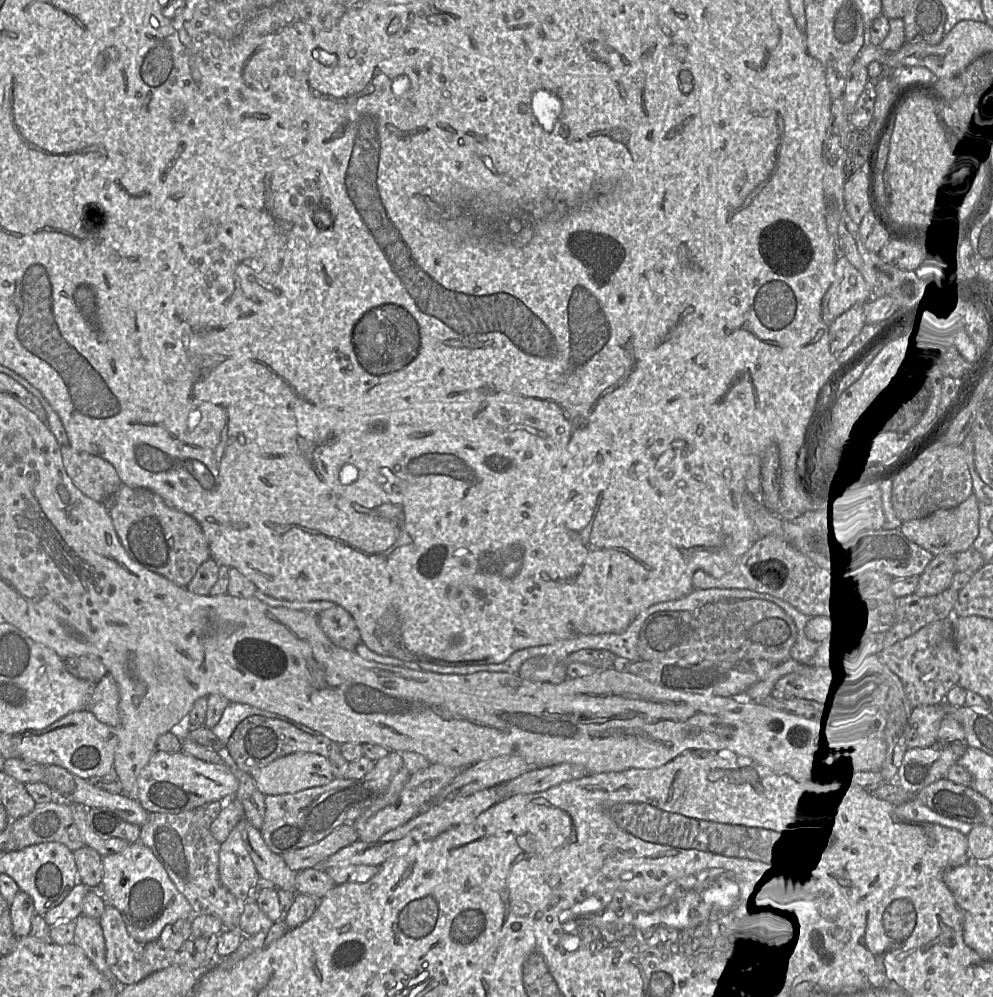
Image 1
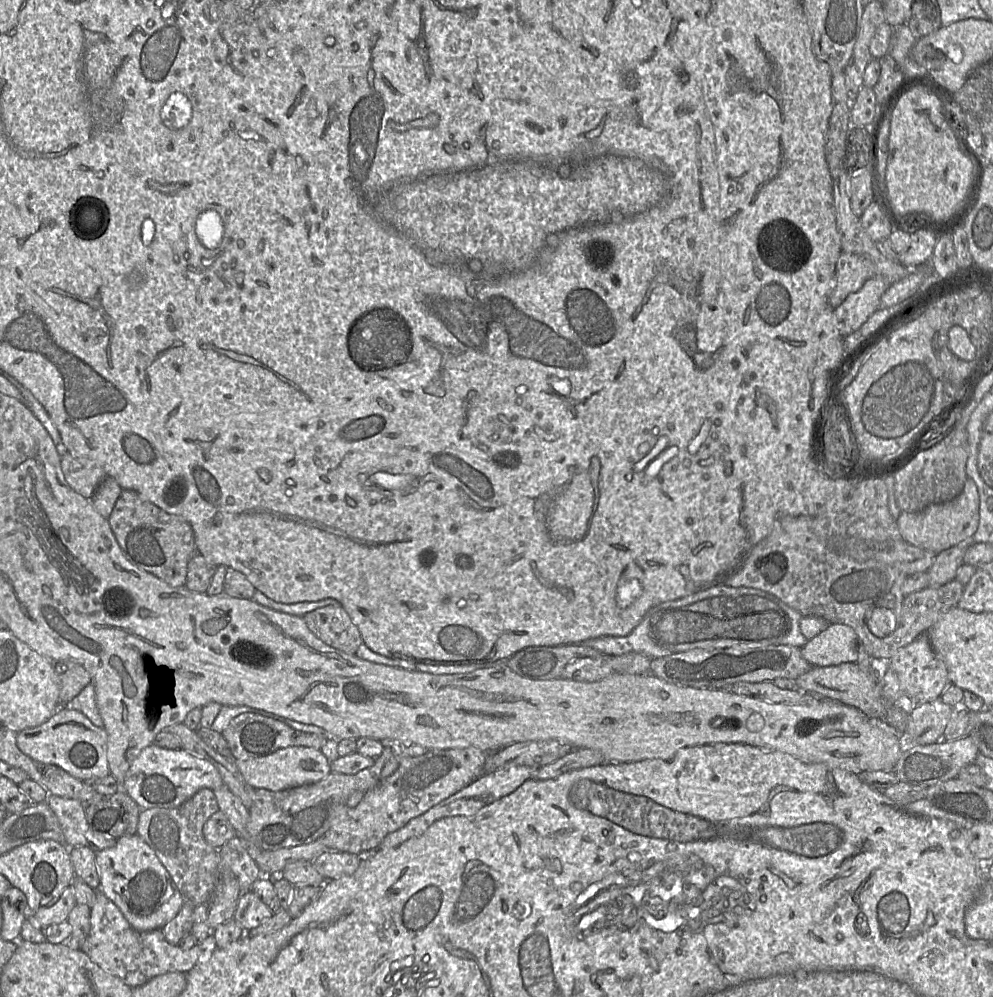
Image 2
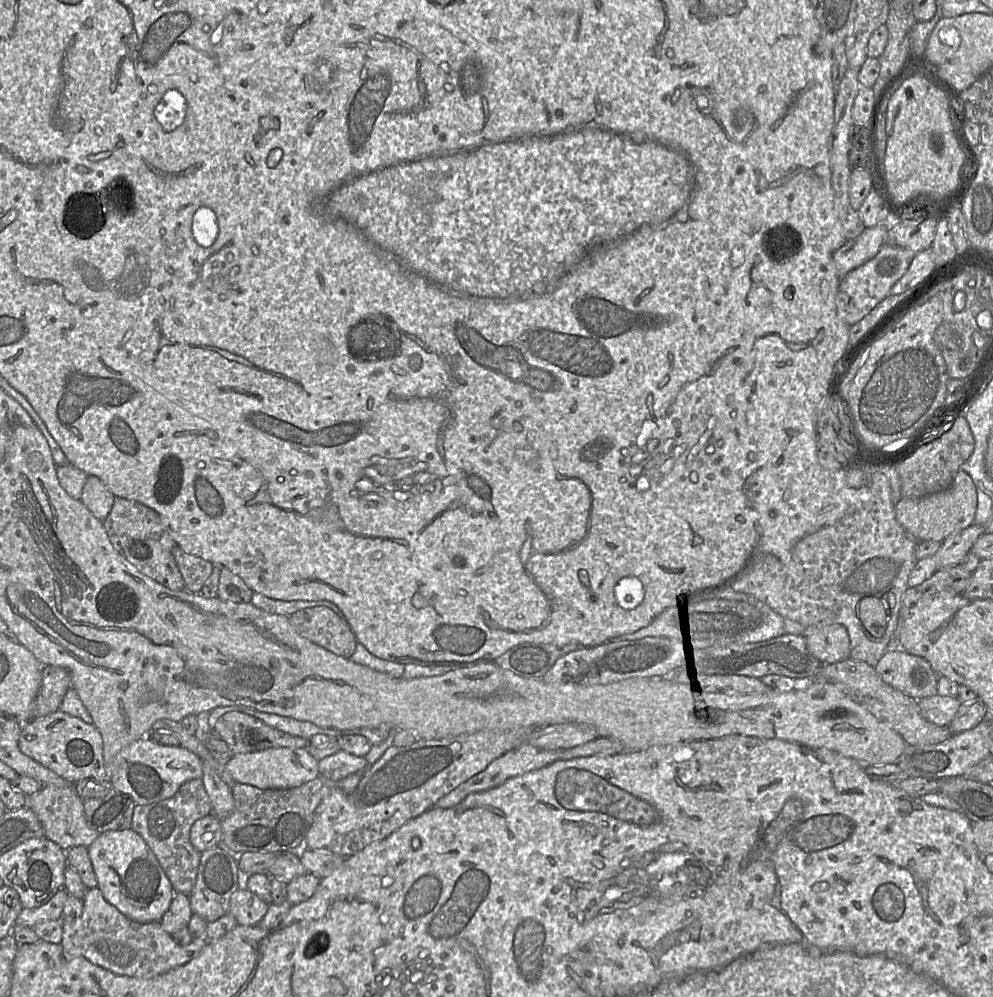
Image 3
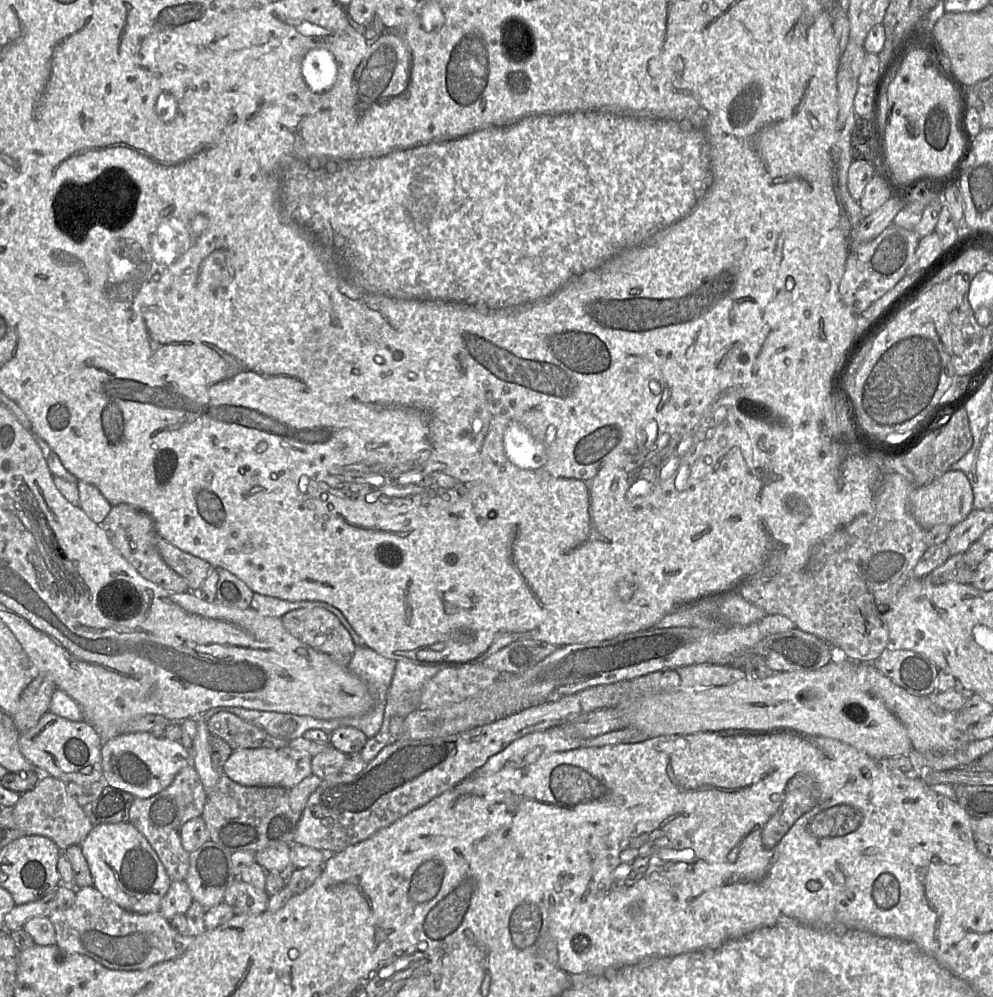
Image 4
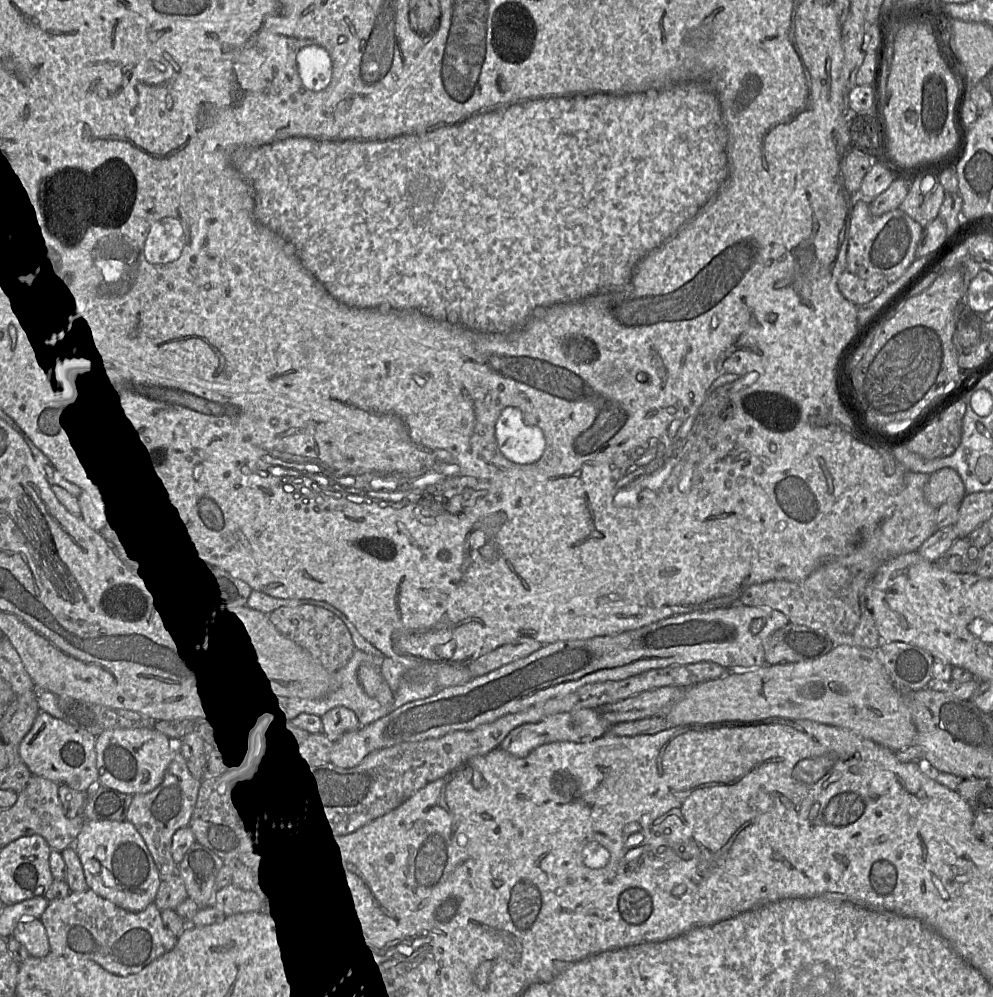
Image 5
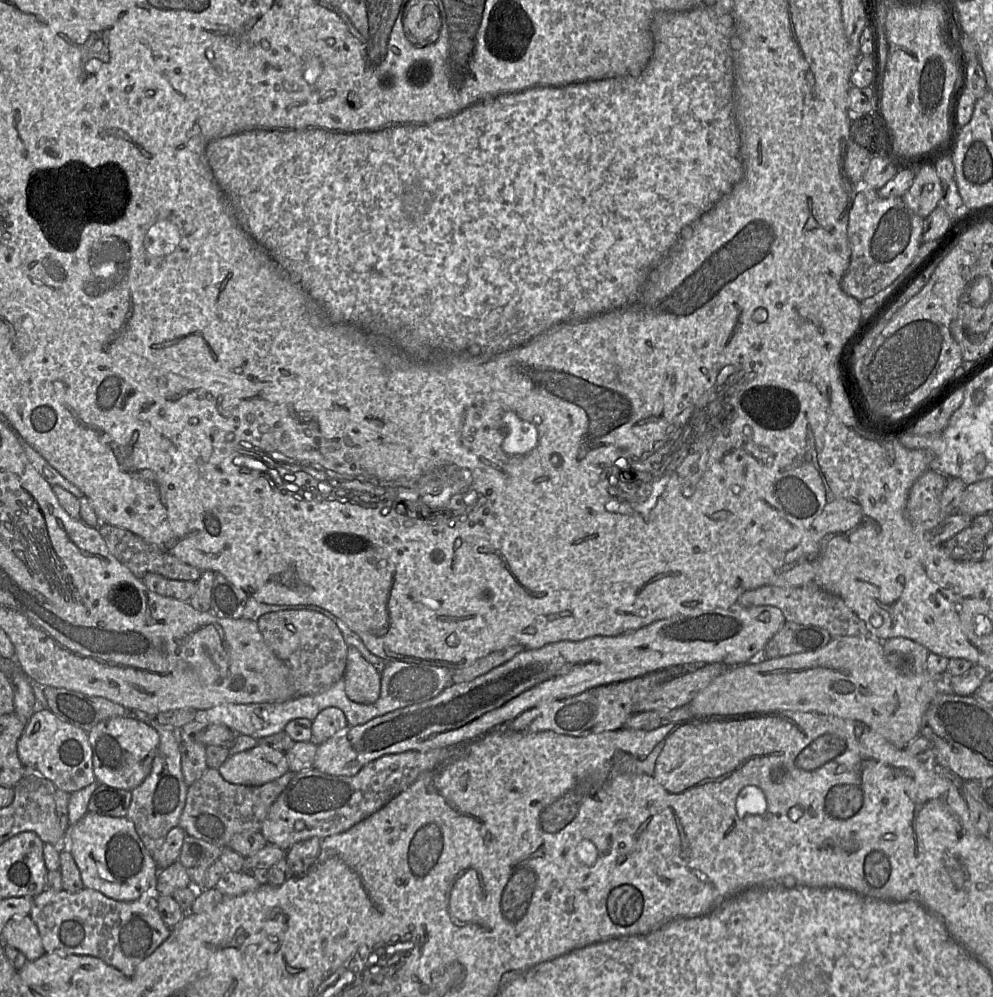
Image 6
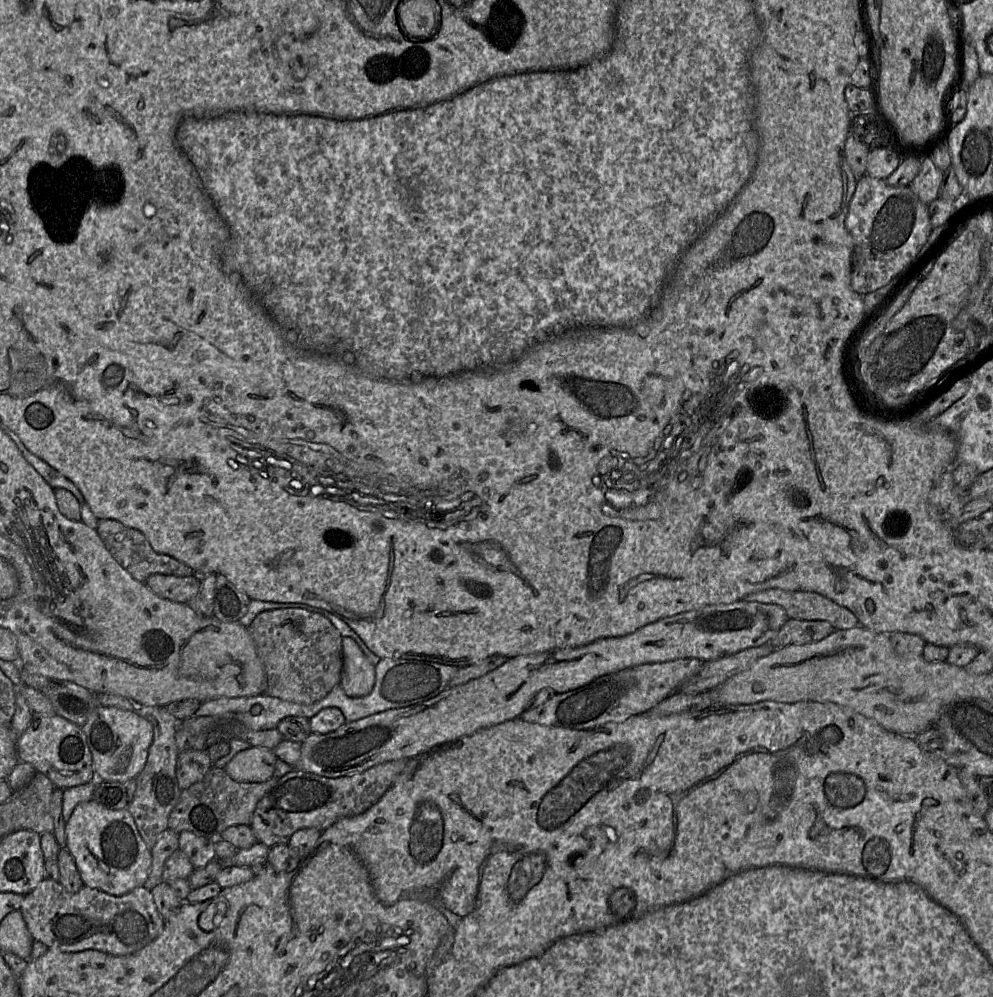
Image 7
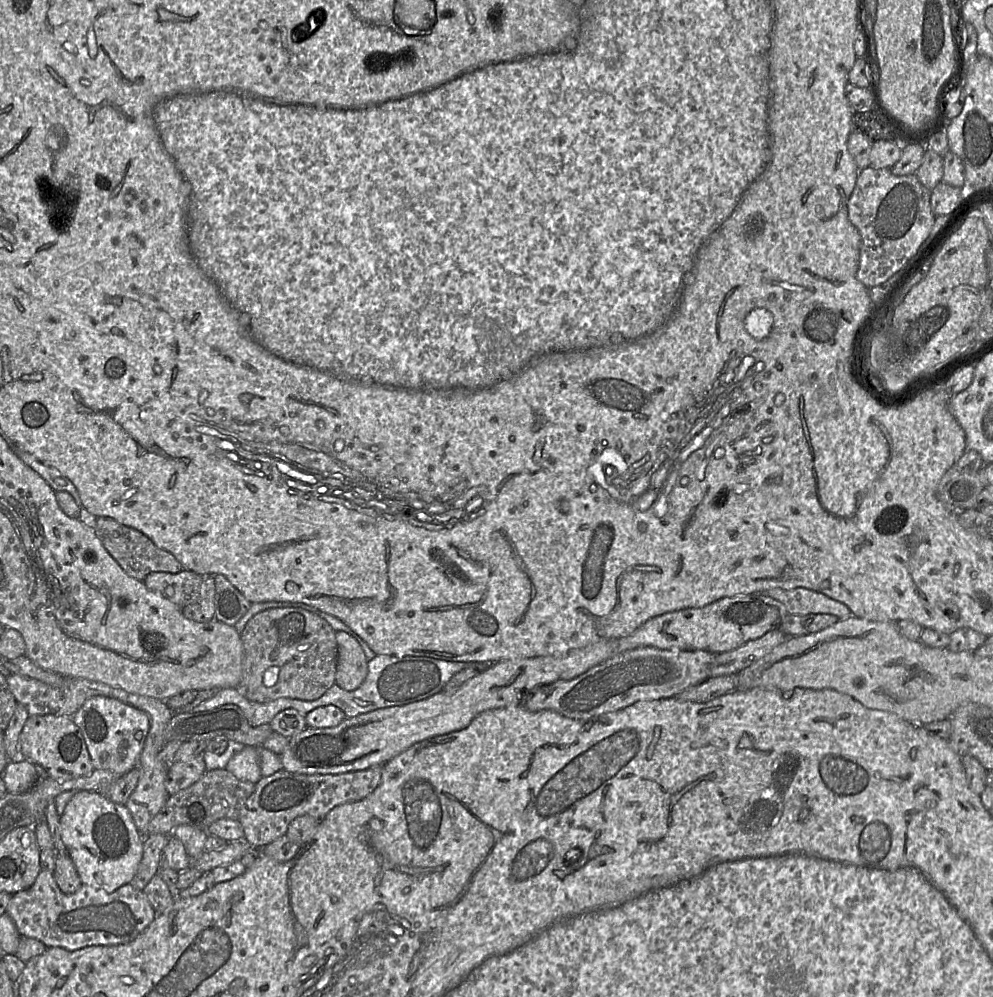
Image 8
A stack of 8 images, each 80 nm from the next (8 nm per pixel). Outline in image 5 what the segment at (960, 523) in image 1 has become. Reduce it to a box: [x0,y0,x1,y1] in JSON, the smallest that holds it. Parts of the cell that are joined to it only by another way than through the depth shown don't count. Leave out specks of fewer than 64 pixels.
[924,468,966,509]

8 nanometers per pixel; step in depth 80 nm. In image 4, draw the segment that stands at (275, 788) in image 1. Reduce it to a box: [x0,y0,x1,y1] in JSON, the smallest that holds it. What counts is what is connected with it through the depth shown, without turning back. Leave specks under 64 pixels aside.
[222,748,312,788]

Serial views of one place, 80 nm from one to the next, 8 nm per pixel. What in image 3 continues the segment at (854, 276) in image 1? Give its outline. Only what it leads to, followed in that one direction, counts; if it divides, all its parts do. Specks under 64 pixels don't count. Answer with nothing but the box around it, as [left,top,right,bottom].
[833,224,889,281]

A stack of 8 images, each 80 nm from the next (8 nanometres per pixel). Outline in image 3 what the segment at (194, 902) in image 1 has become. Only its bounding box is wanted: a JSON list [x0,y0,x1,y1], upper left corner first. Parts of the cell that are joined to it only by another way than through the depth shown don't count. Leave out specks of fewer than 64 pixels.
[131,778,212,895]

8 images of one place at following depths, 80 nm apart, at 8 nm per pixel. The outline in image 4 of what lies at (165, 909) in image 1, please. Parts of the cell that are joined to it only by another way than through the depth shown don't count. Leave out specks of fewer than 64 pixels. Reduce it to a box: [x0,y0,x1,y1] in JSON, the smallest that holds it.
[79,821,172,914]

